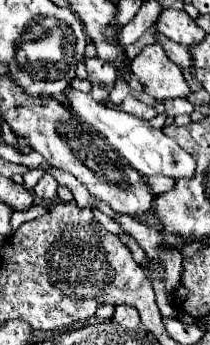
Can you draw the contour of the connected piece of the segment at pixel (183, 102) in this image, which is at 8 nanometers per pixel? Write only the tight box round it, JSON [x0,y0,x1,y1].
[165,99,193,117]

